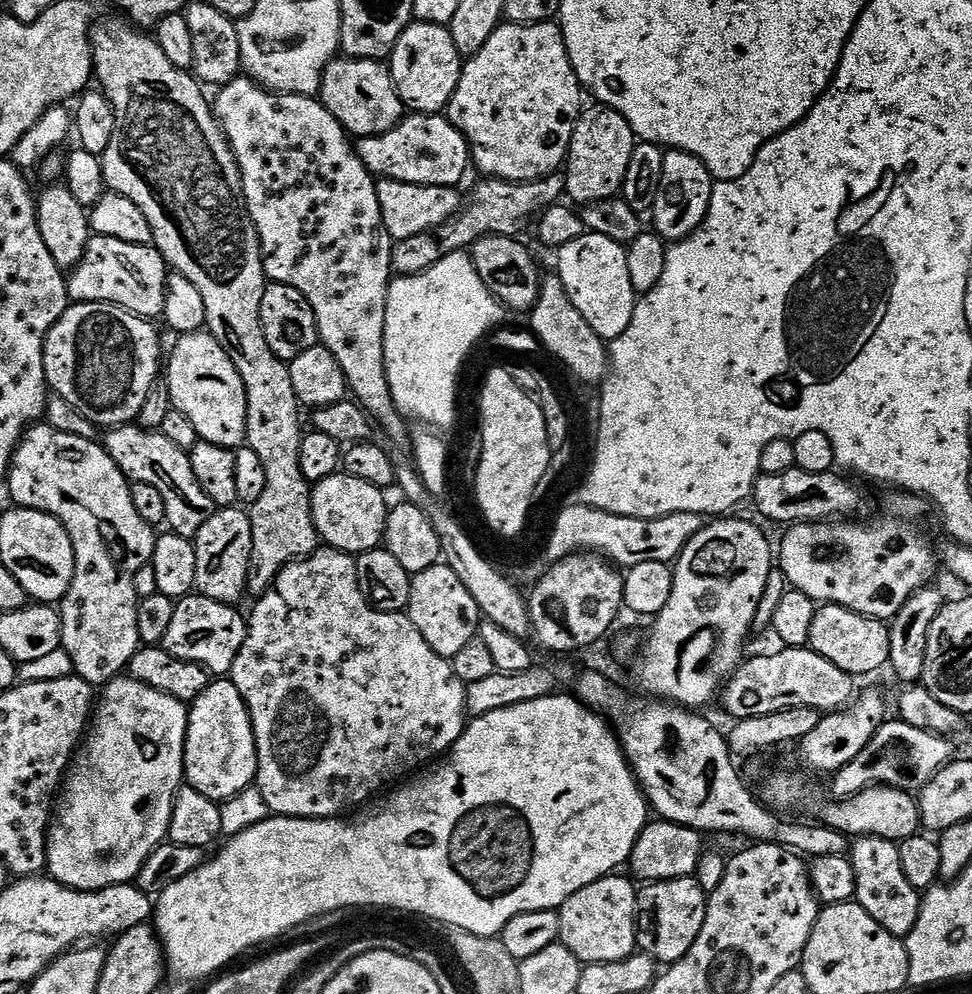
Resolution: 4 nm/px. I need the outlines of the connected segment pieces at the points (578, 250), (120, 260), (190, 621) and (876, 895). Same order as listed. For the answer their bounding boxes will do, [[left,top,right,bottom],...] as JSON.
[[555,231,638,342],[67,236,170,318],[162,594,248,677],[850,836,921,938]]

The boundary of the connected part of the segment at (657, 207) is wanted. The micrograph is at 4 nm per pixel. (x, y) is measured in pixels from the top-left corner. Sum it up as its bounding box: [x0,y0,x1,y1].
[650,148,713,242]

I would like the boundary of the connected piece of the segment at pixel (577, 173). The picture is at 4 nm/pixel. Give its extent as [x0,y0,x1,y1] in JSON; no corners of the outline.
[562,107,638,206]

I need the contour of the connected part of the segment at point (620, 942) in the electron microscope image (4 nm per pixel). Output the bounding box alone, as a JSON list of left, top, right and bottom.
[558,875,638,965]

